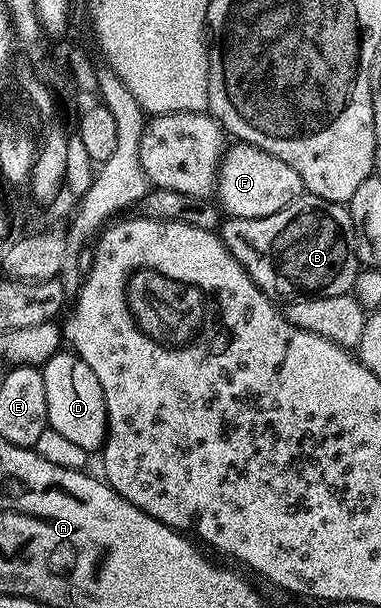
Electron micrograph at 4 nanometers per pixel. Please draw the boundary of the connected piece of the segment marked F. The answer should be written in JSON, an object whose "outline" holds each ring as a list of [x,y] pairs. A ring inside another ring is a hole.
{"outline":[[[237,141],[221,156],[221,166],[217,169],[215,199],[226,216],[235,219],[267,217],[271,213],[279,213],[279,209],[283,209],[288,203],[295,201],[301,194],[303,194],[303,188],[299,173],[295,173],[295,169],[291,169],[291,165],[279,161],[279,157],[275,157],[263,149]]]}

